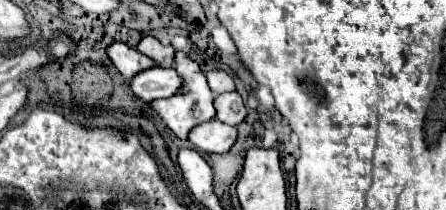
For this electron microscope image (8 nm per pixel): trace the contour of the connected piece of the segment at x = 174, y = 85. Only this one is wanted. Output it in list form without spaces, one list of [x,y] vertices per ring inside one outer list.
[[[155,66],[131,80],[131,90],[145,102],[175,96],[181,90],[181,86],[183,86],[183,80],[173,66],[171,68]]]

